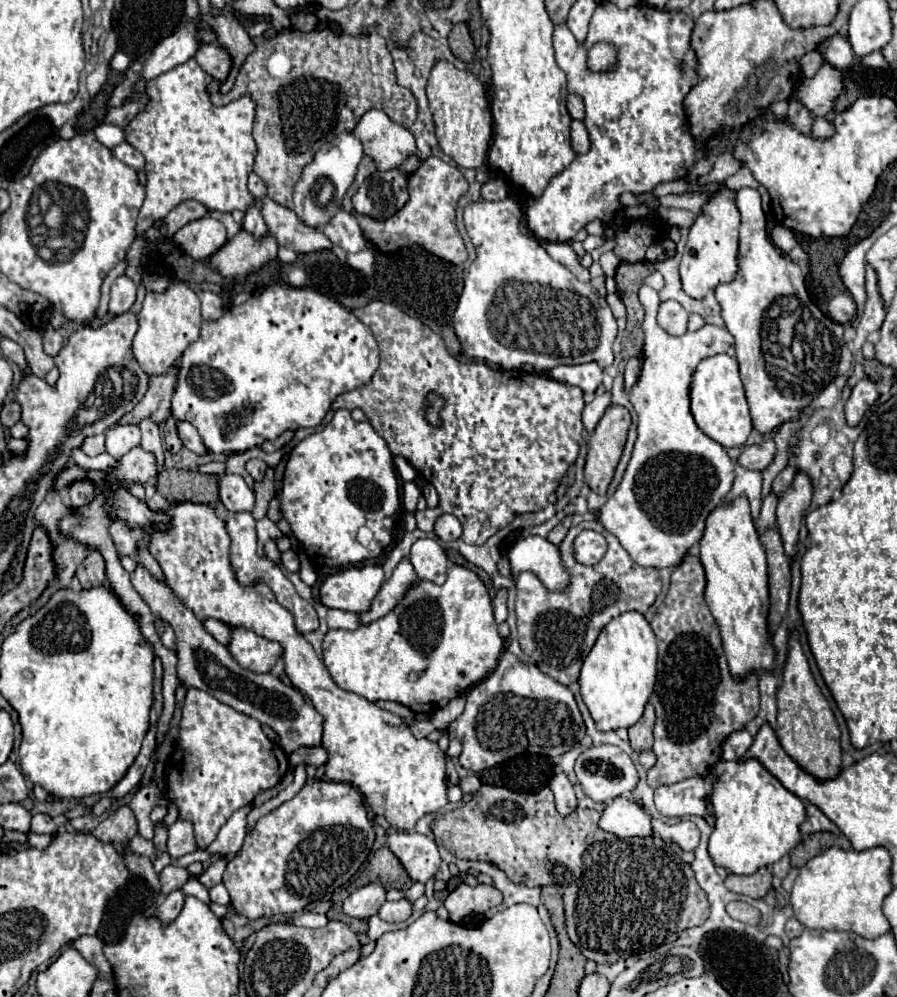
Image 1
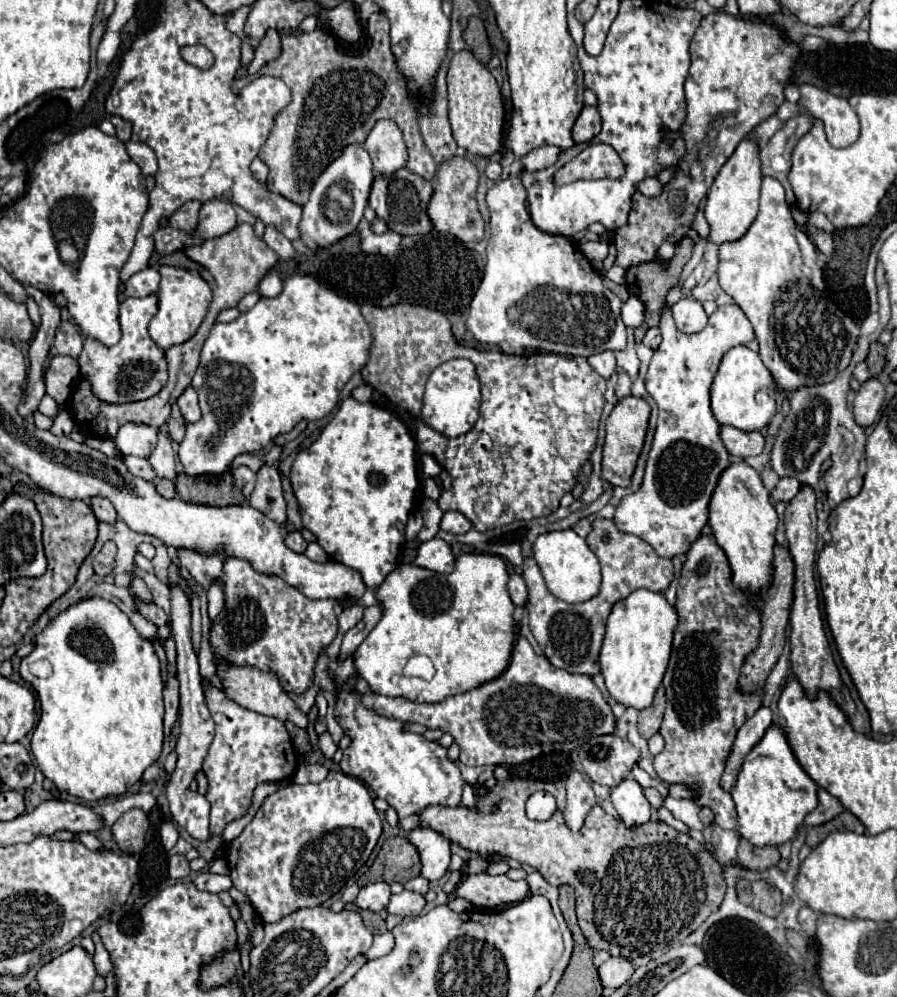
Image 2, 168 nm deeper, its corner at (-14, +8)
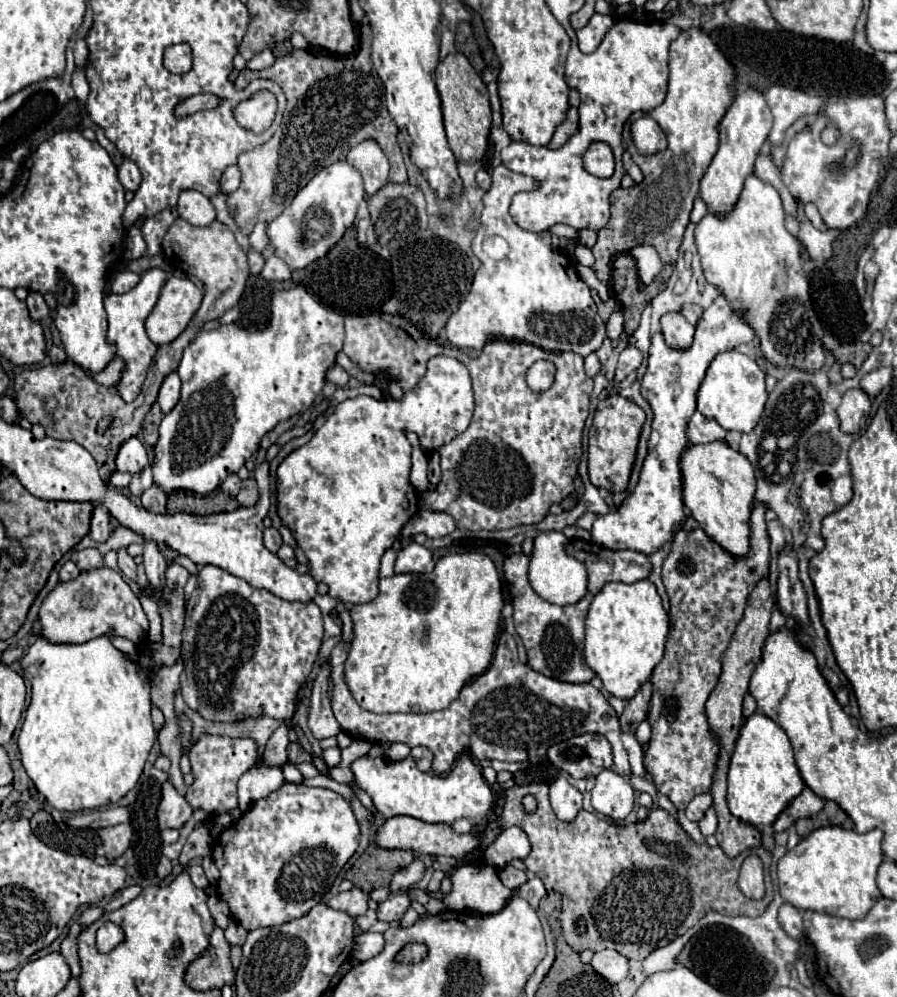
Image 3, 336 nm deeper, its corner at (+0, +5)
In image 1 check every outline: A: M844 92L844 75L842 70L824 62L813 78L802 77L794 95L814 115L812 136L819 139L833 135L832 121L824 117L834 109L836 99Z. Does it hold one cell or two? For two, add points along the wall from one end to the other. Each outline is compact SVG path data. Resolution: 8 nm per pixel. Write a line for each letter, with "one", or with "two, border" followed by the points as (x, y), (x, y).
A: one

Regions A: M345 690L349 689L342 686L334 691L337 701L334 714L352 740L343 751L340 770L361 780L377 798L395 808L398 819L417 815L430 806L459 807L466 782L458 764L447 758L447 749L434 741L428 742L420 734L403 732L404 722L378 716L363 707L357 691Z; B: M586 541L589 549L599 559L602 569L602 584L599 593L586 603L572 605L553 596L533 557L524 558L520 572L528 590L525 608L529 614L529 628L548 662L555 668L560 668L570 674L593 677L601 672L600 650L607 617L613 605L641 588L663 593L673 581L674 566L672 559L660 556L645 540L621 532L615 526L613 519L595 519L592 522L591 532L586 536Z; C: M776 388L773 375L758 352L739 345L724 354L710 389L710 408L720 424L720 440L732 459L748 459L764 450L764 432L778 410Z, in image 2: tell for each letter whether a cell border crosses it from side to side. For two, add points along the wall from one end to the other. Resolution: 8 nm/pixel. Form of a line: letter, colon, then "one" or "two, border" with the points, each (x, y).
A: one
B: one
C: two, border (720, 425), (728, 424), (746, 431), (761, 430), (763, 432)

